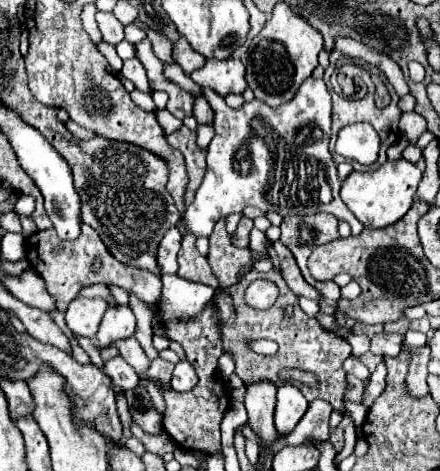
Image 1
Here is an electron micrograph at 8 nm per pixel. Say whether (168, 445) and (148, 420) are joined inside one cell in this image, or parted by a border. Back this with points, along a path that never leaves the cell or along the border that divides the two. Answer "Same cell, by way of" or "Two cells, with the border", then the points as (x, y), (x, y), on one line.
Two cells, with the border (133, 422), (137, 423), (145, 432), (148, 432), (149, 434), (157, 435), (162, 434), (164, 431)

